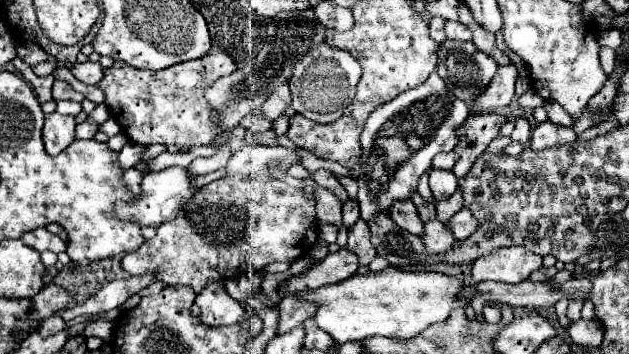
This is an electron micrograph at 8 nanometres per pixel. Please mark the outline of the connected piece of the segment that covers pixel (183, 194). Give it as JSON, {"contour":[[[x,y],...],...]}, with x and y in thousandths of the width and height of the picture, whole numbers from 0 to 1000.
{"contour":[[[267,472],[258,483],[238,483],[229,500],[226,517],[226,551],[216,551],[216,562],[210,573],[191,573],[184,579],[184,602],[191,619],[219,619],[223,636],[258,636],[264,624],[273,624],[289,585],[318,540],[318,528],[305,528],[305,506],[299,494],[296,472]]]}

